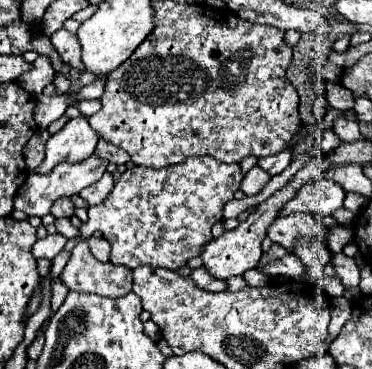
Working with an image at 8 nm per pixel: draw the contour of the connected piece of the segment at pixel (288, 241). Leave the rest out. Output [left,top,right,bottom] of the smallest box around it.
[268,213,328,253]

